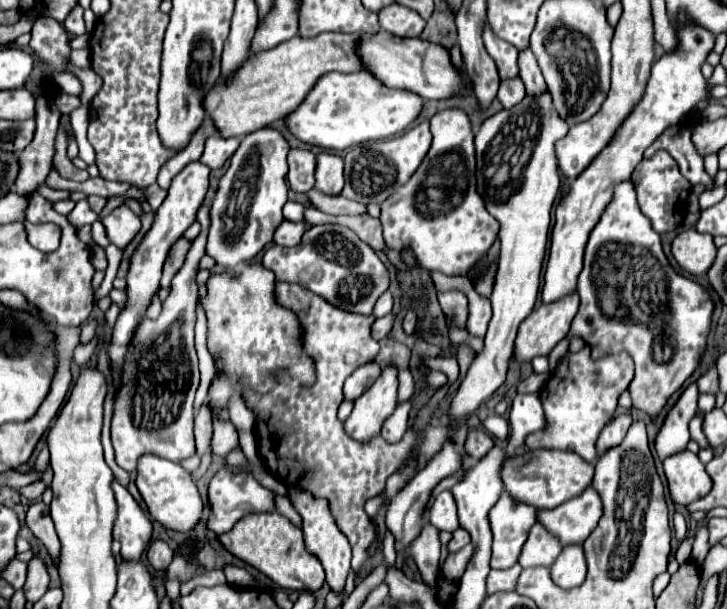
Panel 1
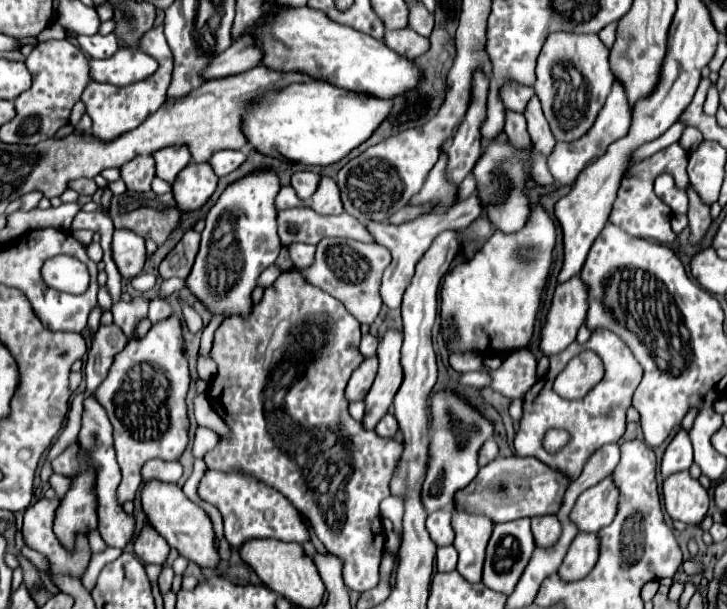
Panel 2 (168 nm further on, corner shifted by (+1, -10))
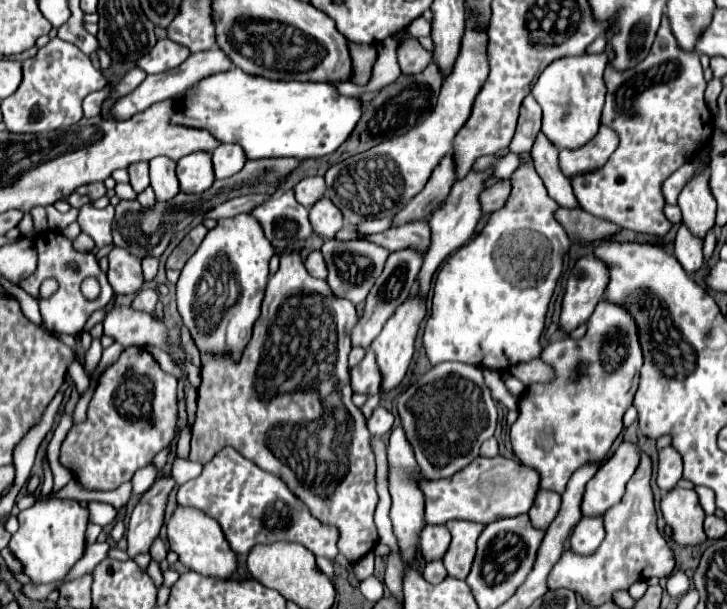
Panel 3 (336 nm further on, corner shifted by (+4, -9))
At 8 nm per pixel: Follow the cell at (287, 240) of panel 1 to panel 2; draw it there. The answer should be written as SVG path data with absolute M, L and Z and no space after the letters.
M293 243L293 245L285 245L289 259L295 263L295 267L305 269L311 265L313 255L315 255L315 245L305 245L305 243Z

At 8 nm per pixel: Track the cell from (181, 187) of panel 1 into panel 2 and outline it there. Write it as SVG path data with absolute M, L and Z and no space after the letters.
M189 163L173 183L173 195L179 211L189 213L201 209L215 193L217 175L207 163Z

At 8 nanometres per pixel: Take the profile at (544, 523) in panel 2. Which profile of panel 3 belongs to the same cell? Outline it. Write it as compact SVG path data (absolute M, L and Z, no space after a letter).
M540 488L534 498L532 508L528 510L528 516L532 520L532 526L548 528L550 522L556 518L558 510L560 510L560 494Z

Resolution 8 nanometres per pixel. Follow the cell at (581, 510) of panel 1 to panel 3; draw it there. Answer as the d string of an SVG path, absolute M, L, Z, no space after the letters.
M622 442L616 452L604 460L586 484L582 514L584 516L602 516L610 506L620 502L626 482L632 478L640 460L640 446L634 442Z

